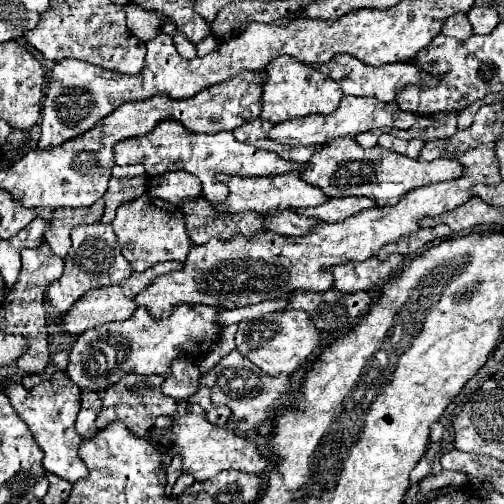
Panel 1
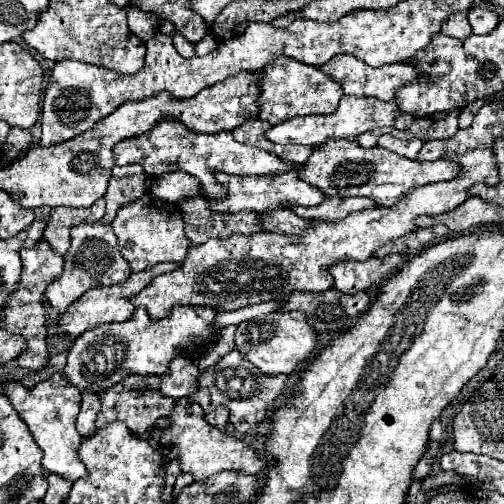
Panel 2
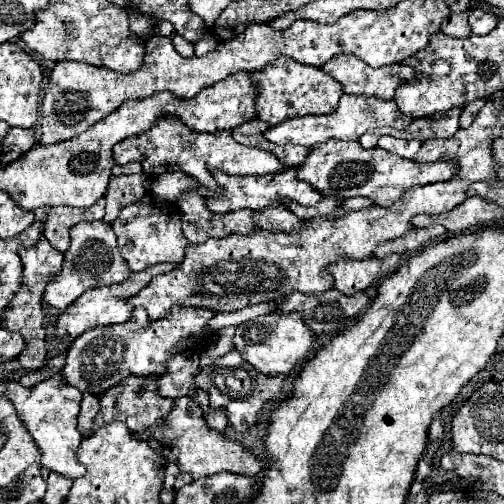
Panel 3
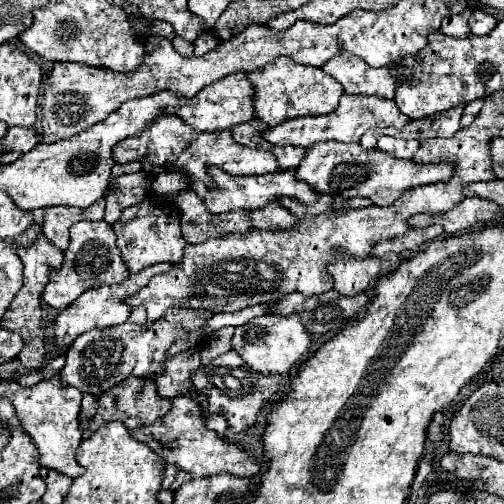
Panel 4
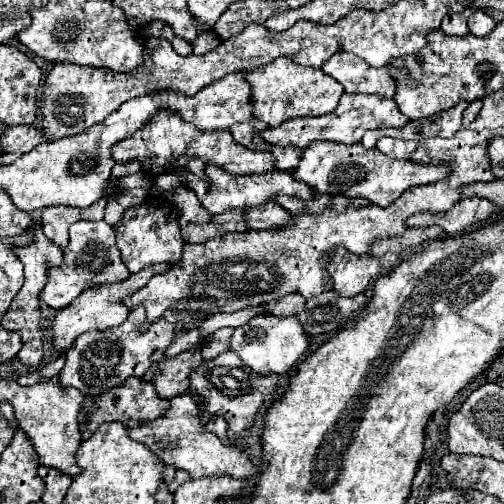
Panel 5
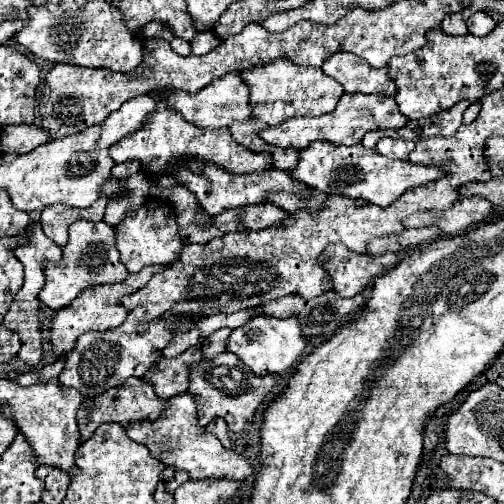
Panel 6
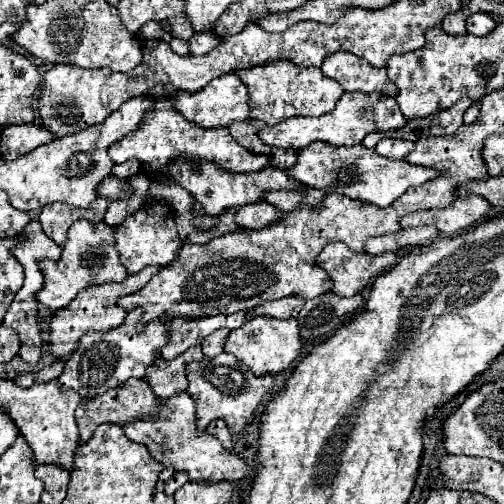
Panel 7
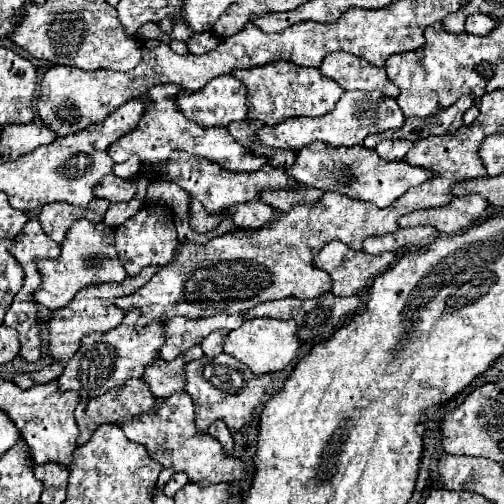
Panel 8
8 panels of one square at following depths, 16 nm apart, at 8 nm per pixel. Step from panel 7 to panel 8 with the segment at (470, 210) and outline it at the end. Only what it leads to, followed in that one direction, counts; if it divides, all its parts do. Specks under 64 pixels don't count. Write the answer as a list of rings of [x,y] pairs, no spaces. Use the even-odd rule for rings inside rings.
[[[470,194],[464,198],[454,198],[448,204],[448,208],[428,208],[428,210],[418,210],[408,216],[402,216],[398,224],[400,228],[430,224],[444,234],[458,234],[468,226],[472,226],[476,220],[486,218],[488,206],[490,204],[482,196]]]

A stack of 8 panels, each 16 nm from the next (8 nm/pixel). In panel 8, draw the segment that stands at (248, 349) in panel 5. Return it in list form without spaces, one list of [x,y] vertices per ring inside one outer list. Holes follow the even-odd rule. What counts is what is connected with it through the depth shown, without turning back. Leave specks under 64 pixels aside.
[[[254,318],[244,322],[240,328],[232,330],[224,340],[224,352],[236,356],[236,360],[244,362],[256,376],[272,374],[284,370],[302,348],[302,340],[298,338],[296,320],[276,320],[276,318]]]

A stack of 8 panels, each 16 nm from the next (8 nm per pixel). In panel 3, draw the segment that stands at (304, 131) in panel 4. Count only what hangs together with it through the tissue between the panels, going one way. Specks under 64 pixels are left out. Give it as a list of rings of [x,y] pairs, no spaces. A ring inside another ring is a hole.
[[[344,94],[340,98],[340,106],[336,112],[326,114],[326,116],[302,116],[302,118],[292,118],[286,120],[278,126],[272,126],[264,136],[270,142],[276,144],[302,144],[302,146],[314,146],[314,144],[322,144],[326,140],[358,140],[358,136],[362,136],[366,130],[370,128],[382,128],[382,126],[392,126],[392,128],[400,128],[404,130],[406,126],[410,126],[414,122],[412,116],[408,114],[400,114],[398,106],[394,100],[376,100],[374,96],[348,96]]]

